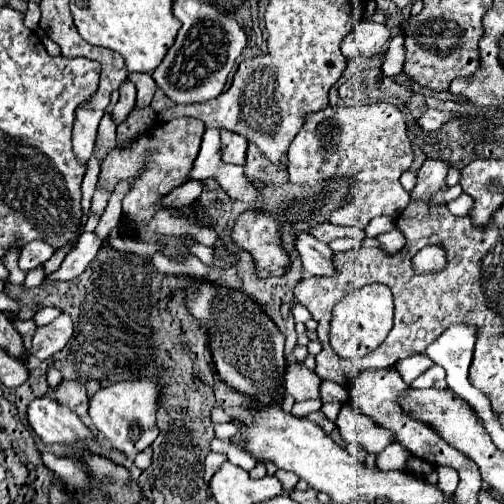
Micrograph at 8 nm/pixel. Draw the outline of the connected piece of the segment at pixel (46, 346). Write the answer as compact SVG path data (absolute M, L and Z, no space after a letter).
M60 314L54 322L50 322L48 326L36 328L34 336L32 336L32 348L30 354L36 356L38 360L46 360L52 354L60 352L66 342L72 336L72 324L70 324L70 316Z

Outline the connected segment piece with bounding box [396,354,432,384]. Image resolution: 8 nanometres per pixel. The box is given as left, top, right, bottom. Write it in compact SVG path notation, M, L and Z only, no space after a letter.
M414 354L414 356L406 358L406 360L400 360L400 362L396 364L396 370L400 372L402 380L404 380L406 384L410 384L414 378L418 378L418 376L420 376L422 372L426 372L430 366L432 366L430 360L426 360L422 354Z

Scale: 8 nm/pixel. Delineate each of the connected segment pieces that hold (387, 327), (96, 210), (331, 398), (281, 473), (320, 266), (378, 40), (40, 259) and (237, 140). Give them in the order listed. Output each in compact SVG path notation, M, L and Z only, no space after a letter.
M370 284L334 306L332 320L330 320L330 344L336 354L342 356L364 356L376 350L388 332L392 330L394 320L394 304L392 292L384 284Z
M96 188L94 196L92 196L92 208L90 208L90 212L92 214L102 214L106 204L108 204L108 198L110 198L110 192L106 192L104 188Z
M322 382L320 386L320 400L322 402L340 402L340 400L348 400L348 392L344 390L344 396L342 396L342 386L340 384L334 384L334 382Z
M278 470L276 478L280 478L280 482L282 482L282 486L284 486L286 492L290 492L296 486L296 482L298 482L298 476L292 474L292 472L286 472L286 470Z
M312 234L296 236L296 248L302 256L304 270L310 276L334 276L334 252L328 244L316 240Z
M362 22L358 24L358 28L354 28L354 32L350 32L350 36L344 38L342 52L348 58L356 58L356 56L370 58L382 52L388 38L390 38L390 30L384 24Z
M32 242L32 244L26 244L20 252L20 258L18 258L18 268L22 272L30 272L34 268L38 268L40 264L44 264L50 256L52 256L52 246L50 244L42 244L42 242Z
M228 130L220 132L220 142L222 142L222 160L230 164L244 164L246 162L246 148L248 140L240 134L232 134Z

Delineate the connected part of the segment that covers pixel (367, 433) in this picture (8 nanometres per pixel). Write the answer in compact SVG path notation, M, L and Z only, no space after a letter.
M342 404L336 426L346 442L362 446L368 454L378 454L390 444L390 432L378 428L366 414L360 412L360 408L354 408L354 404Z

